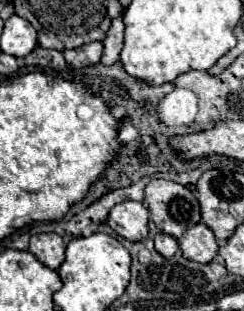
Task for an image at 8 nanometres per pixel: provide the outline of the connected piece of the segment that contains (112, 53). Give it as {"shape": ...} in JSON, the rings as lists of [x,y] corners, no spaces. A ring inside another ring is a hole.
{"shape":[[[117,16],[113,20],[109,32],[107,32],[107,38],[103,40],[103,44],[105,44],[105,52],[103,52],[103,58],[101,58],[103,64],[115,64],[119,60],[121,46],[123,46],[123,32],[125,32],[123,16]]]}

